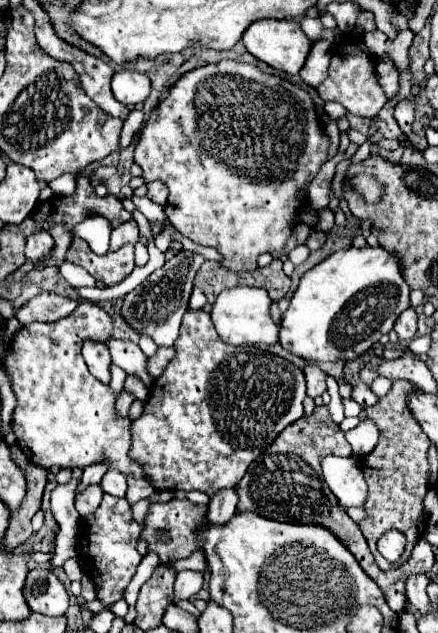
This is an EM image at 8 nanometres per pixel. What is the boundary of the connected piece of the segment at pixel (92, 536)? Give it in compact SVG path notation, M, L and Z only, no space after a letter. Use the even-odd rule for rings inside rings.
M107 493L103 495L103 501L97 507L97 511L89 519L83 519L83 535L79 547L81 559L85 561L85 567L93 577L97 601L101 601L105 607L113 605L123 597L125 587L129 585L137 565L141 563L141 555L135 549L139 533L141 533L141 525L133 521L127 499L117 499Z

